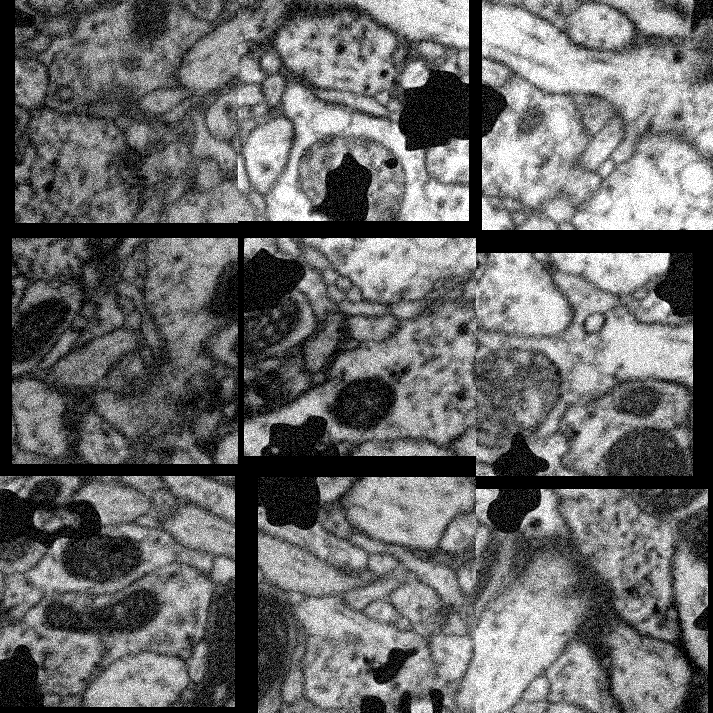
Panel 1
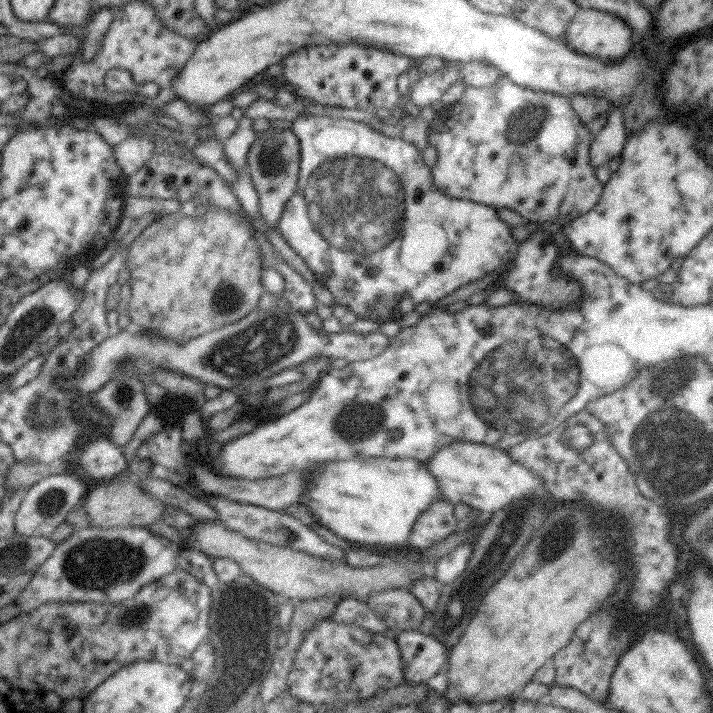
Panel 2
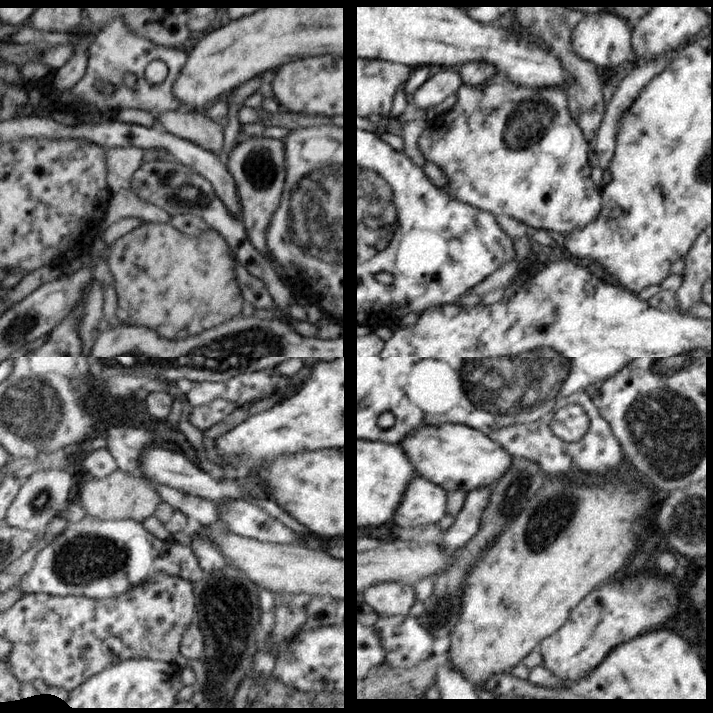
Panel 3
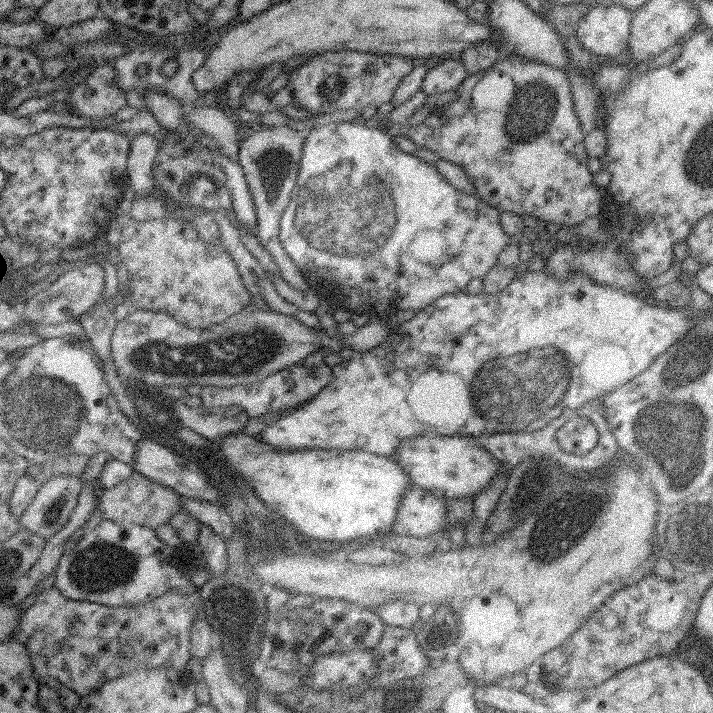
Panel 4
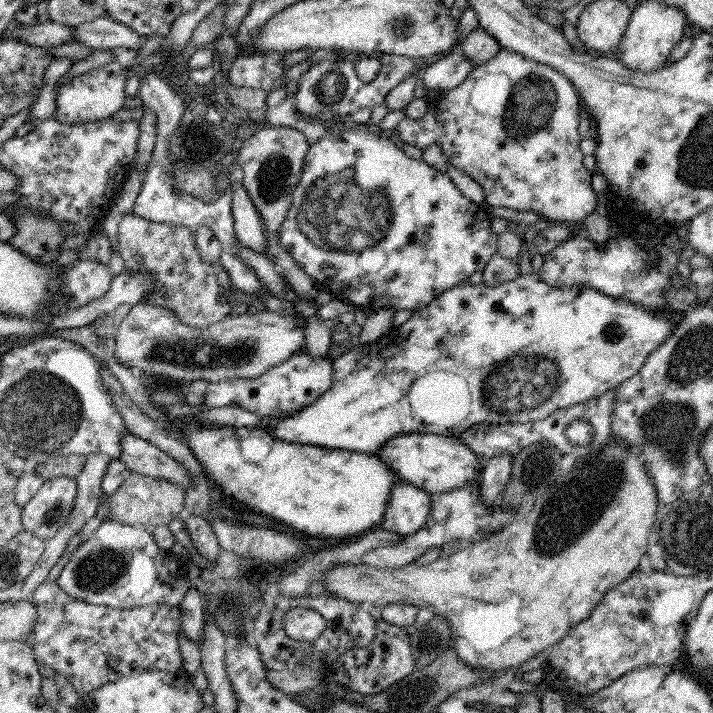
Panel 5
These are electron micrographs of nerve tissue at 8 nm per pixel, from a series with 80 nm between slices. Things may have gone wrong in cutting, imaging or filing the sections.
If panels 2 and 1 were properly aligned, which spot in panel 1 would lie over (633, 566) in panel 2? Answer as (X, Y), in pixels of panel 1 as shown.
(628, 580)

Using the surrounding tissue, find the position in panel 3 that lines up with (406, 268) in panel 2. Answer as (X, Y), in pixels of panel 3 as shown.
(403, 275)

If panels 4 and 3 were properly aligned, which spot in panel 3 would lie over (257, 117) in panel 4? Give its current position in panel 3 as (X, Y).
(243, 124)

